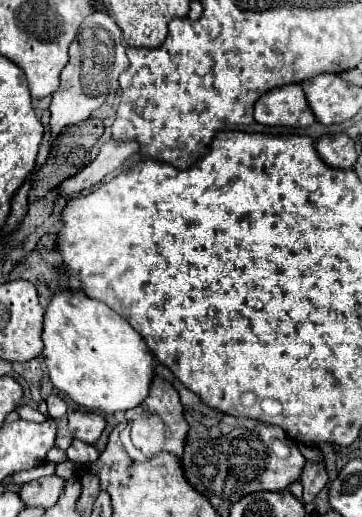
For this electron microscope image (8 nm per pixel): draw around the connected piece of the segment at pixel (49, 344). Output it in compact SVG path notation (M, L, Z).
M82 288L56 290L50 304L46 306L42 340L50 382L78 406L86 410L98 410L102 414L114 414L118 410L130 410L142 404L146 398L150 378L154 374L154 356L148 352L142 336L136 334L122 316L110 310L104 302L86 296Z

